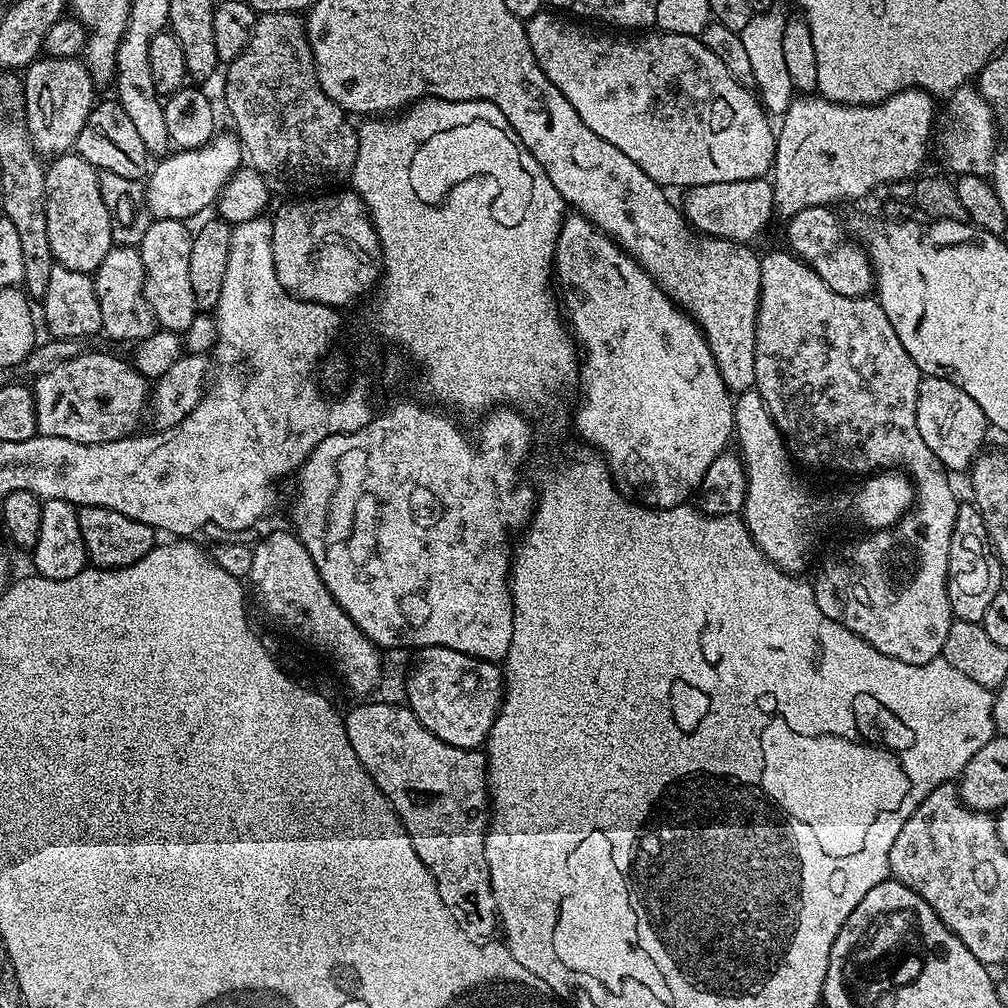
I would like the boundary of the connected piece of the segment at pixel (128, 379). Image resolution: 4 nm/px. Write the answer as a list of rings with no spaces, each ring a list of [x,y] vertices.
[[[81,351],[79,356],[70,358],[66,362],[62,362],[58,366],[54,366],[50,370],[46,370],[41,376],[35,377],[34,391],[32,393],[34,402],[36,403],[36,430],[39,435],[53,436],[54,438],[66,438],[70,442],[82,442],[83,444],[101,444],[102,442],[114,442],[121,440],[127,436],[133,435],[137,431],[136,428],[140,424],[140,419],[145,419],[146,409],[150,404],[150,384],[145,380],[144,375],[135,368],[131,363],[128,364],[120,356],[111,356],[108,352],[88,352]]]

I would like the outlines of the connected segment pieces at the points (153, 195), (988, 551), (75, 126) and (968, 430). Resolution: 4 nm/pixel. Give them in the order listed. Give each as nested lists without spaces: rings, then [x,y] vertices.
[[[235,135],[213,136],[209,144],[201,148],[173,151],[157,159],[146,180],[146,202],[153,220],[191,221],[191,216],[213,207],[229,178],[242,167],[242,149]]]
[[[961,503],[954,518],[954,534],[950,538],[948,555],[948,597],[953,617],[962,622],[980,624],[982,618],[986,618],[986,609],[994,599],[994,594],[1002,591],[1003,584],[1000,583],[1003,582],[1004,576],[1005,569],[1001,568],[1000,559],[992,548],[982,514],[975,503]]]
[[[45,55],[23,69],[22,79],[26,126],[33,149],[44,158],[71,153],[75,149],[78,134],[82,134],[82,126],[86,126],[86,118],[98,100],[98,88],[92,83],[88,67],[70,56],[54,58]]]
[[[924,376],[921,379],[918,386],[918,434],[922,434],[922,442],[934,450],[949,473],[967,473],[971,469],[985,447],[988,432],[990,425],[982,406],[978,406],[966,390],[954,386],[954,382],[946,382],[946,378]]]

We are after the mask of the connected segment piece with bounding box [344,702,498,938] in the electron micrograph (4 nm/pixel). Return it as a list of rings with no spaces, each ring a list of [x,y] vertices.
[[[372,702],[357,703],[360,705],[350,709],[344,716],[346,738],[350,738],[350,746],[354,746],[358,762],[362,762],[366,774],[374,778],[378,790],[382,790],[382,794],[391,802],[406,834],[410,834],[410,842],[414,842],[418,858],[422,858],[430,870],[438,886],[438,894],[444,905],[451,910],[462,934],[473,938],[491,937],[488,935],[497,931],[498,917],[484,849],[484,833],[488,830],[490,815],[487,755],[475,748],[459,748],[442,742],[442,738],[430,734],[430,730],[418,722],[411,708],[403,703],[368,703]]]

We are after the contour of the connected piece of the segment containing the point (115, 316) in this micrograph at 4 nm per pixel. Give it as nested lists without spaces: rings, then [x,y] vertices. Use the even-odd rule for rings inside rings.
[[[113,246],[110,254],[102,258],[102,266],[94,273],[100,332],[112,340],[132,340],[139,342],[150,338],[158,330],[156,317],[144,297],[144,267],[139,247],[122,248]]]

